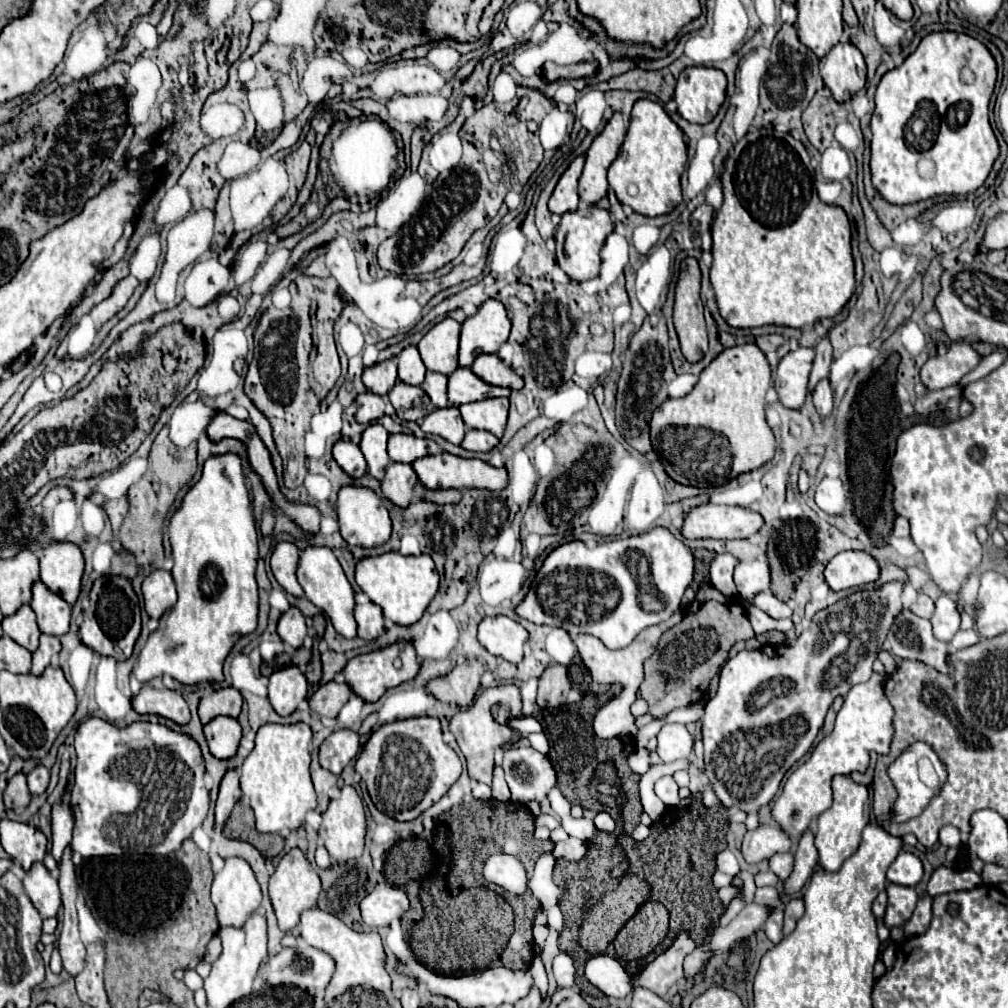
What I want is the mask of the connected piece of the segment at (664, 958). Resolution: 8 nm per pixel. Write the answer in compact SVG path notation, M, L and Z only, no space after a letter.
M679 933L673 947L651 961L639 975L631 977L633 987L651 989L657 995L665 995L669 987L683 977L683 961L695 949L695 943L687 933Z

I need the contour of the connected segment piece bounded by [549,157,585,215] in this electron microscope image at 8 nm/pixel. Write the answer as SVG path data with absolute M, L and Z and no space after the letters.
M577 157L569 169L561 175L551 199L549 199L549 211L563 215L563 213L573 213L577 209L579 197L577 197L577 179L581 177L585 157Z

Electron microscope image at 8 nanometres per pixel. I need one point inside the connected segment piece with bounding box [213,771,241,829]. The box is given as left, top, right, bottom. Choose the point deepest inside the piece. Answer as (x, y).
(230, 792)

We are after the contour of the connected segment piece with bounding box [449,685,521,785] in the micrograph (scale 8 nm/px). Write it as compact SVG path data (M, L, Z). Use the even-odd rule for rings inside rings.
M501 685L501 687L485 689L469 709L459 711L449 723L449 731L455 735L457 745L459 745L461 753L467 759L469 777L475 779L475 781L481 781L485 785L491 785L491 779L493 779L493 755L495 755L495 749L501 747L503 743L507 743L511 739L511 735L513 735L513 729L507 723L509 719L505 719L505 717L503 717L503 721L497 719L495 709L503 709L503 711L509 709L511 717L519 717L521 715L519 689L513 687L513 685Z

